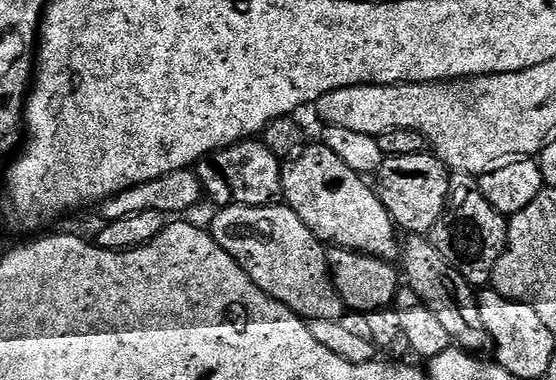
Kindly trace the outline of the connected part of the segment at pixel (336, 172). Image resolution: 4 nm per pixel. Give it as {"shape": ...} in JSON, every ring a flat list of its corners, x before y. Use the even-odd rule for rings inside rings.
{"shape":[[323,143,310,145,296,157,298,159,293,165,290,163,284,165,282,197,288,208,298,215,298,219,302,219,302,223,306,223,306,227,310,227,310,231,316,234,321,243,342,249,353,249,356,253,368,253,389,263,395,262,401,256,402,241,401,238,396,238,398,236,396,225,384,204,380,202,375,188,369,182,367,185,364,182,367,180,361,174,346,167,346,163,342,163,342,159,338,159,338,155,334,155,334,151,330,151]]}

